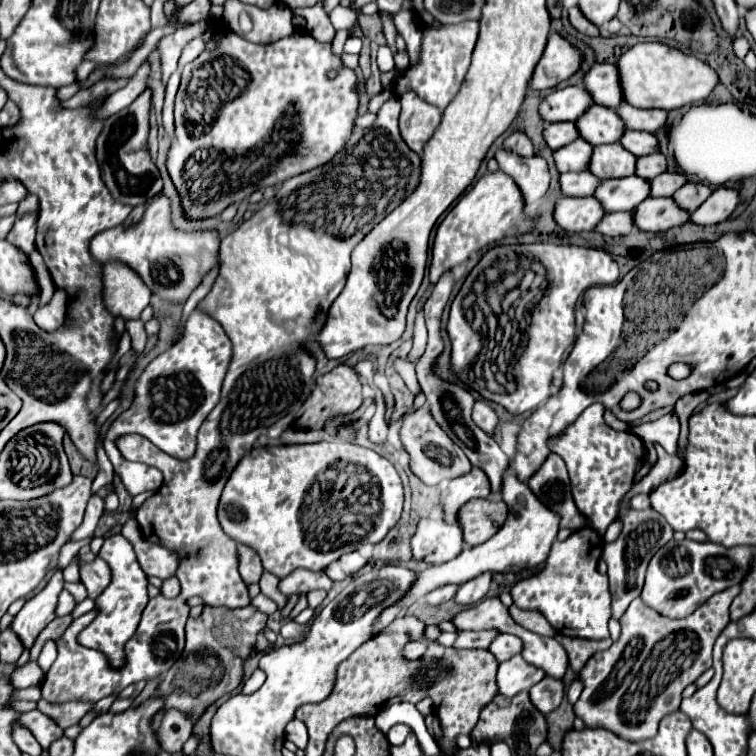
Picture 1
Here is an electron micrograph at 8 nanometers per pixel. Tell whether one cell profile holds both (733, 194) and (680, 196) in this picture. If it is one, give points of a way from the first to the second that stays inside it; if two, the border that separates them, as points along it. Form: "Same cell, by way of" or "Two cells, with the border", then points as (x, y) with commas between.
Two cells, with the border (691, 213), (693, 213), (693, 211), (696, 211), (700, 207), (700, 204), (703, 204), (708, 199), (708, 196), (711, 196), (713, 194), (714, 188)

